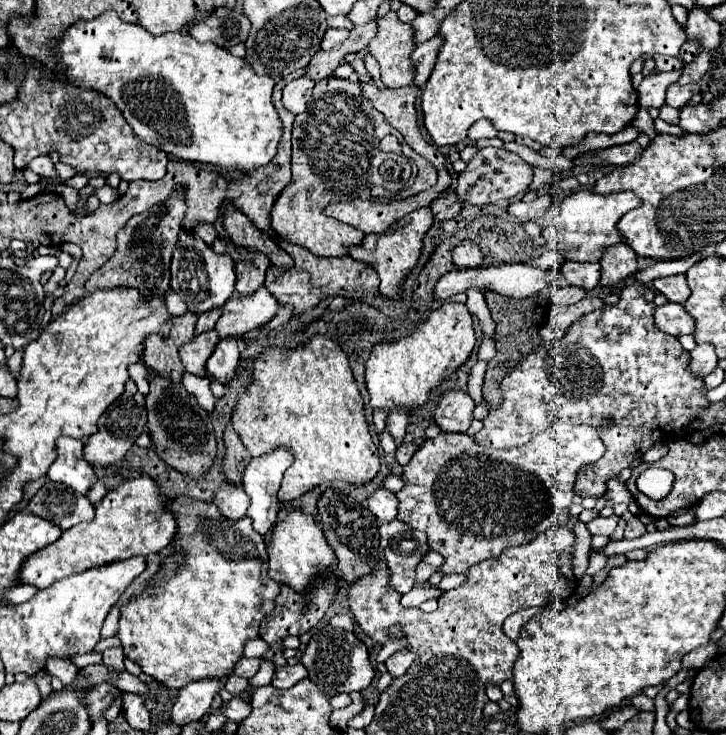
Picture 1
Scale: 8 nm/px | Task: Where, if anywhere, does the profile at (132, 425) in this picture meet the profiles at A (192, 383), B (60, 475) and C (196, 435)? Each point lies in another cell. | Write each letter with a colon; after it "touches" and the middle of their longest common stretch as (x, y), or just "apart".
A: apart
B: touches (83, 455)
C: touches (146, 413)

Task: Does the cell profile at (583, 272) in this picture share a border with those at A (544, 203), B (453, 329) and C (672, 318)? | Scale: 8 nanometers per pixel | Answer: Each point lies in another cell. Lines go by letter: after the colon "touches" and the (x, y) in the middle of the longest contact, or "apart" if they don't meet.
A: apart
B: apart
C: apart

